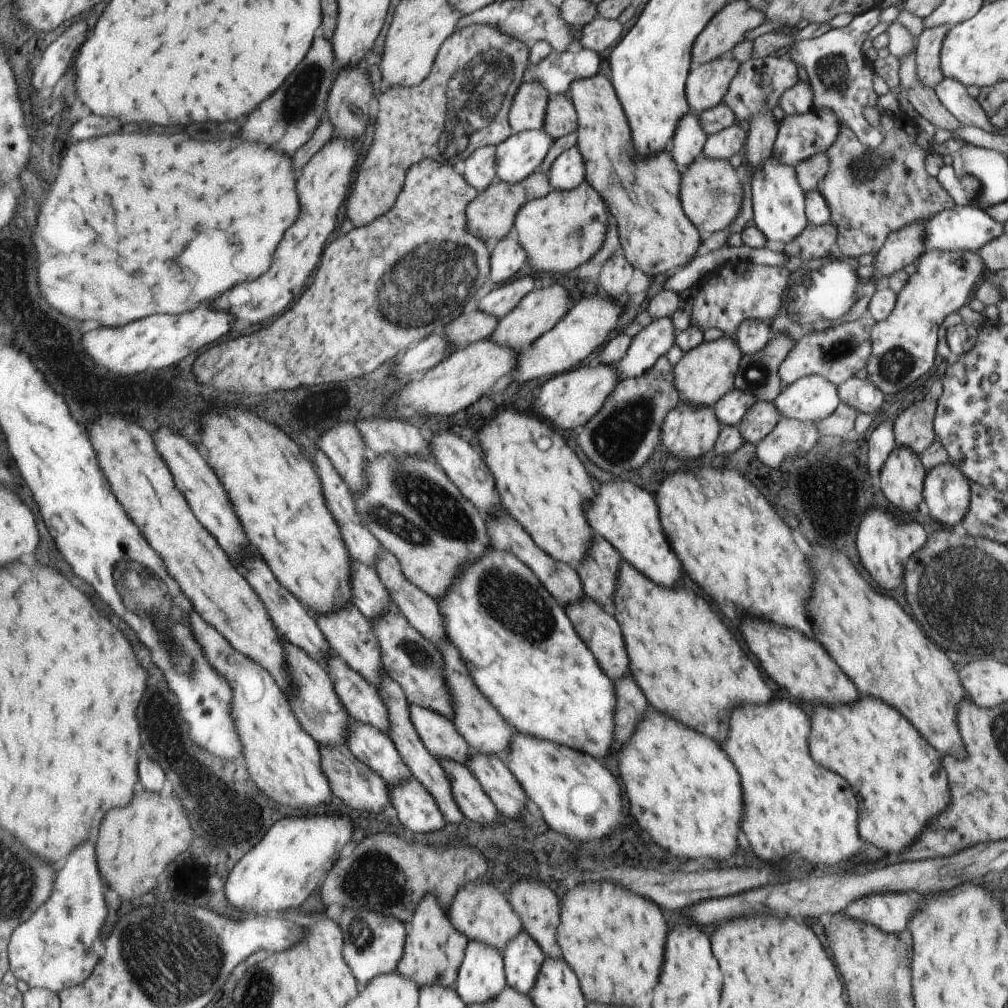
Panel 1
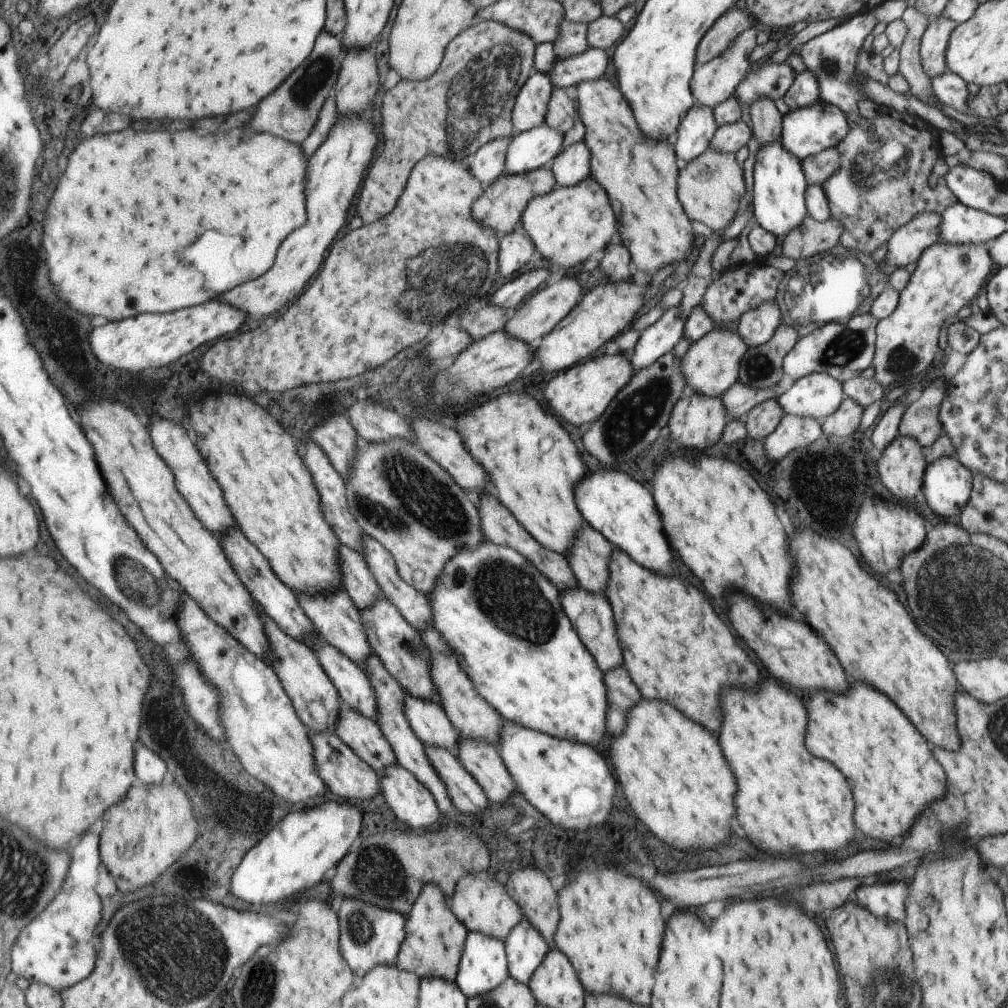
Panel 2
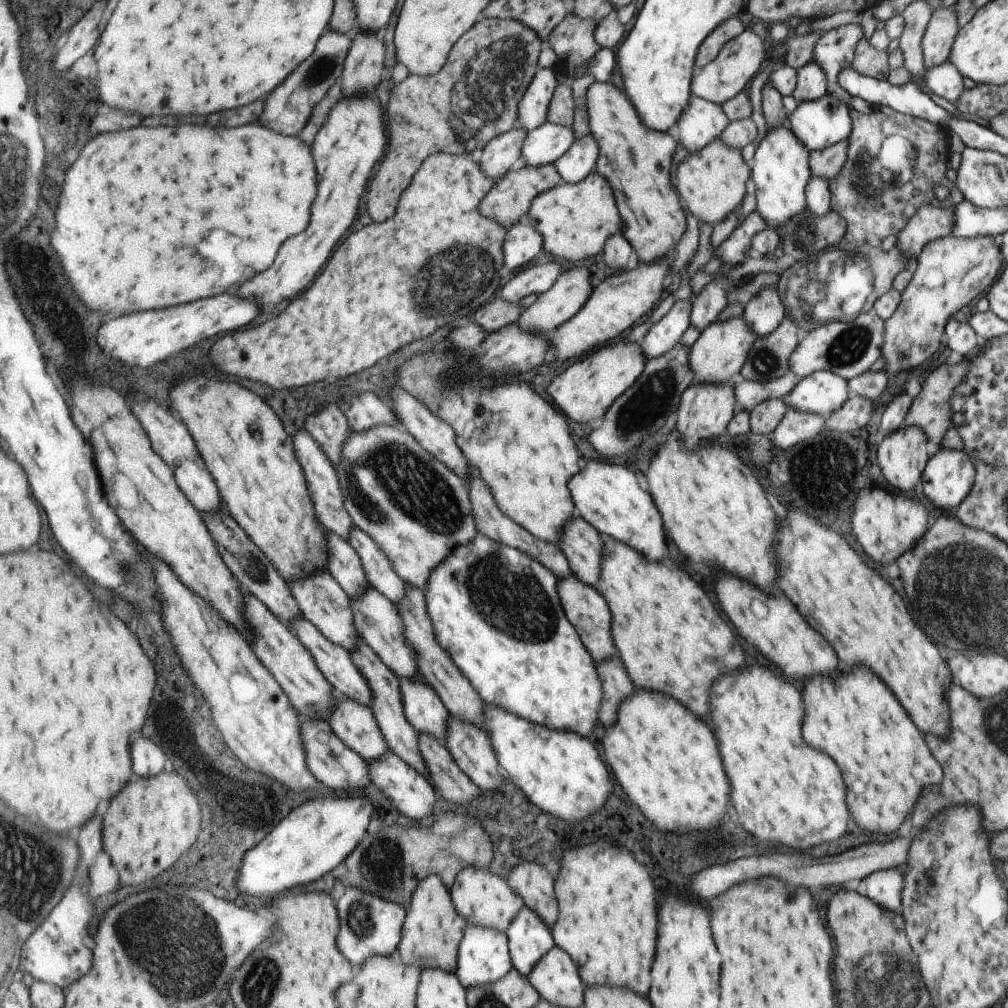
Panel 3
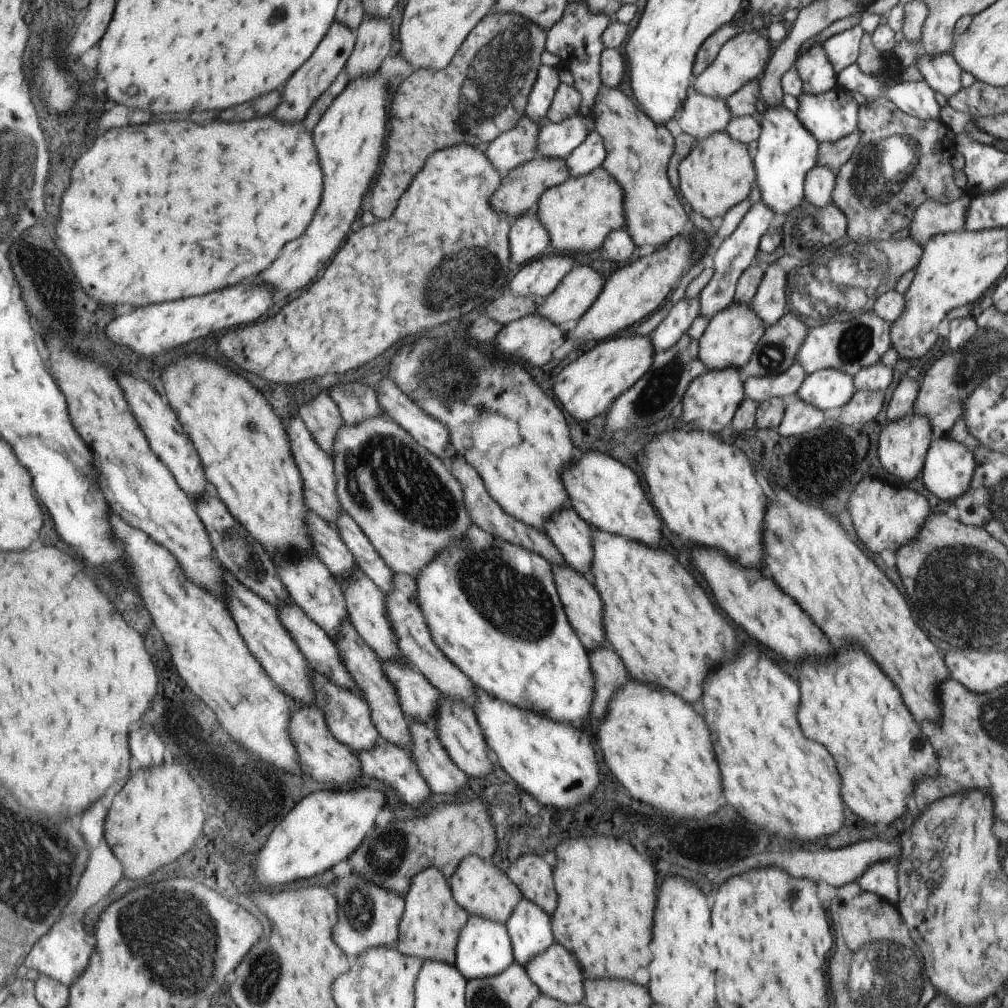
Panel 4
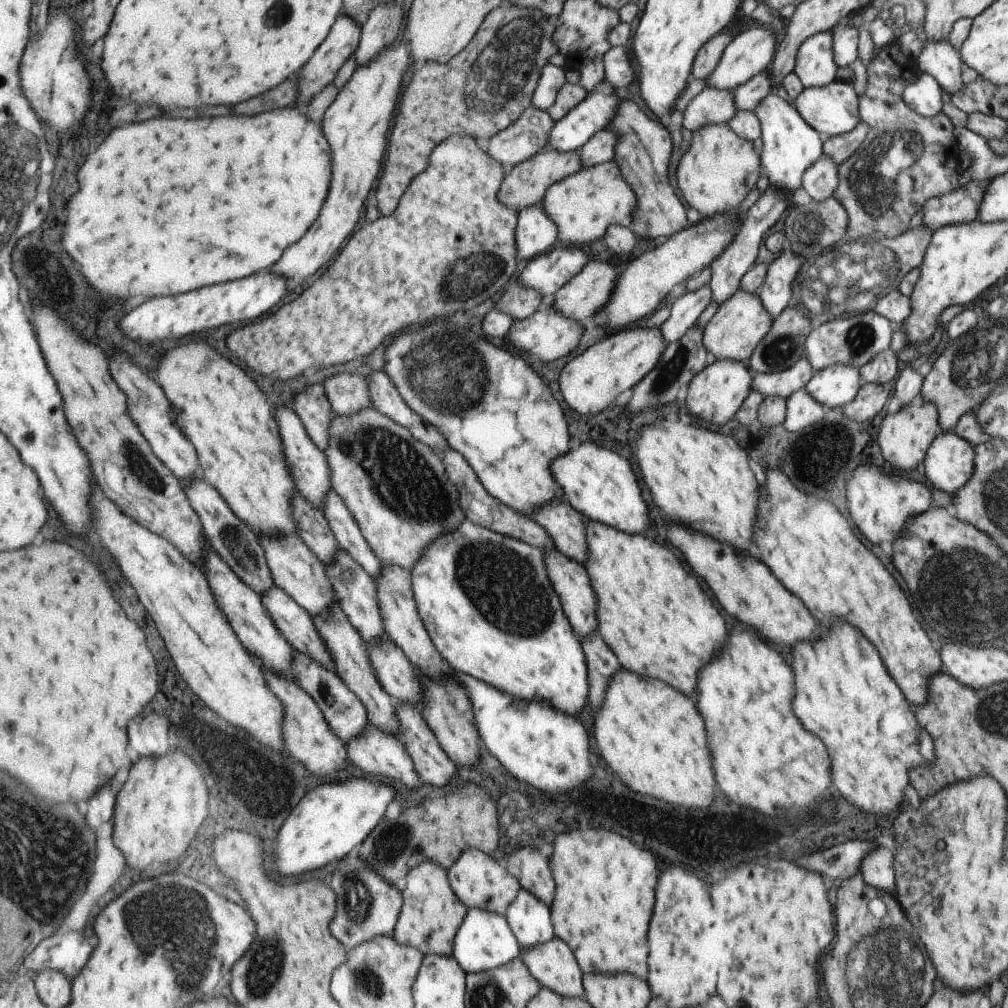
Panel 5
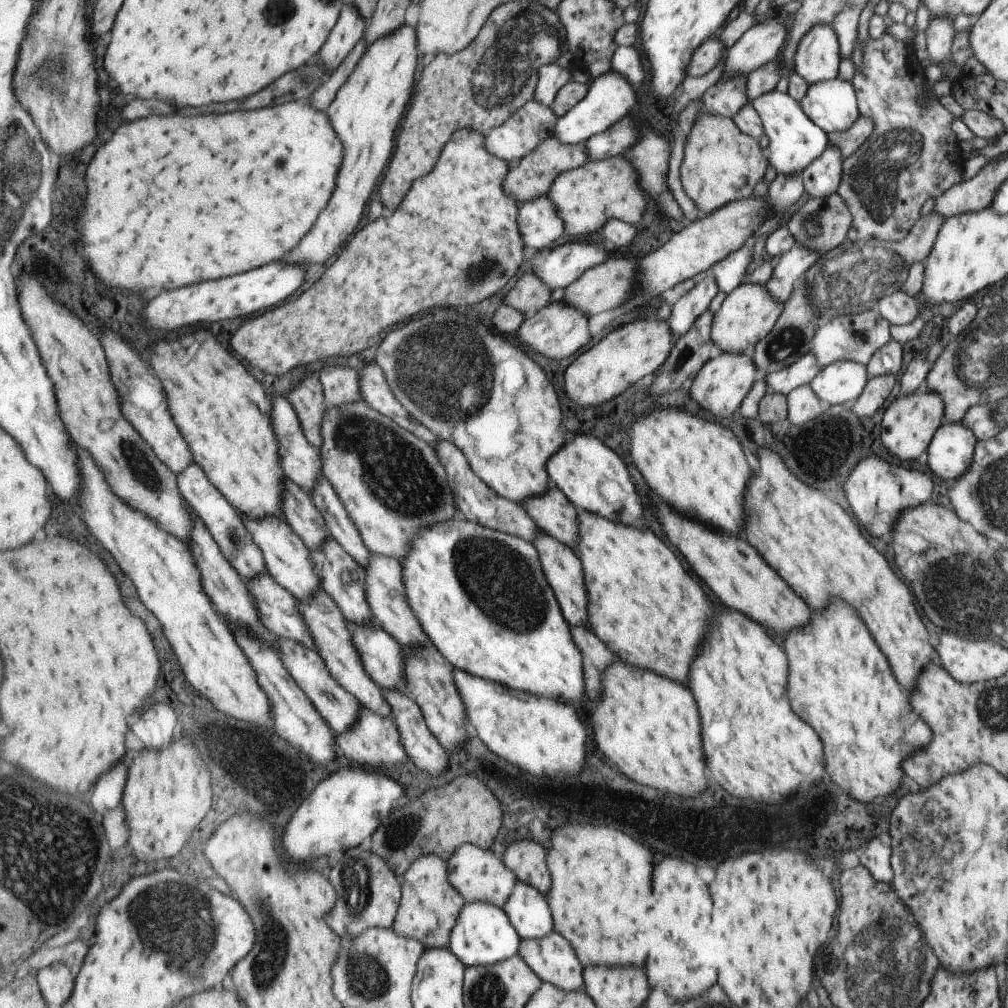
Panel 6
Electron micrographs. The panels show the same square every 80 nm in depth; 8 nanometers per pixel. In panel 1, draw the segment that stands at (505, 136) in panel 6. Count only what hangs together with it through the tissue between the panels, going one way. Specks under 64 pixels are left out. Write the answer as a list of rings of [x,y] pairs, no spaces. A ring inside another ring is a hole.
[[[498,145],[481,147],[464,162],[463,175],[479,192],[497,180],[497,149]]]

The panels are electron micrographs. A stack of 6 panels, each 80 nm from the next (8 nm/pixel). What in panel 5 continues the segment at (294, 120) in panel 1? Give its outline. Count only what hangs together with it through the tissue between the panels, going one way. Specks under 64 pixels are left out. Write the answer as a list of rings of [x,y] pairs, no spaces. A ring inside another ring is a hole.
[[[341,13],[335,25],[333,25],[332,32],[326,38],[326,41],[319,49],[316,50],[314,57],[299,73],[297,78],[300,84],[300,96],[296,99],[296,104],[300,109],[306,109],[307,104],[311,102],[312,98],[320,93],[328,84],[331,84],[341,67],[356,54],[356,50],[360,45],[360,38],[362,37],[363,27],[351,16]]]

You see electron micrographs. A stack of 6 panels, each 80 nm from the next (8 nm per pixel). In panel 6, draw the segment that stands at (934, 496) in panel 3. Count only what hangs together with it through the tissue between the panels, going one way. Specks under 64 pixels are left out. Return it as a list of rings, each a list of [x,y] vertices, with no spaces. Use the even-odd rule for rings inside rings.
[[[960,421],[946,422],[935,432],[928,446],[927,468],[947,483],[961,478],[971,466],[973,431]]]

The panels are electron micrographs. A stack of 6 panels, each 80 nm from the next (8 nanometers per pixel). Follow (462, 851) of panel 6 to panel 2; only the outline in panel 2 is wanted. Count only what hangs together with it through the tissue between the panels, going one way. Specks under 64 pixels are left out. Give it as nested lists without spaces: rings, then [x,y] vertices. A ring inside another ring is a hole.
[[[489,871],[466,874],[456,886],[456,893],[450,898],[450,905],[469,931],[485,933],[503,940],[524,918],[524,910],[518,900],[509,894],[506,885],[497,883]]]

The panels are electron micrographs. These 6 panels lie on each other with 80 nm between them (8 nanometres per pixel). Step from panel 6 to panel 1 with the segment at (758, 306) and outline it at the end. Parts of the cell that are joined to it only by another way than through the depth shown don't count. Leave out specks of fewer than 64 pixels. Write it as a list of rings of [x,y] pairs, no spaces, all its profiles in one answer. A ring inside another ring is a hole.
[[[725,335],[712,341],[701,341],[674,364],[674,385],[681,391],[682,401],[694,407],[713,406],[723,394],[733,390],[734,376],[742,352],[737,343]]]

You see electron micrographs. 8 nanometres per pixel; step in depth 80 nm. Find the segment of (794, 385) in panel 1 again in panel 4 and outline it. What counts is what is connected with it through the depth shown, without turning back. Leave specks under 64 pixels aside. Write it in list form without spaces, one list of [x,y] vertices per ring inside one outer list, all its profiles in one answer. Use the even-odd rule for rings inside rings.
[[[821,369],[808,374],[796,396],[819,410],[842,407],[855,392],[852,376],[835,369]]]

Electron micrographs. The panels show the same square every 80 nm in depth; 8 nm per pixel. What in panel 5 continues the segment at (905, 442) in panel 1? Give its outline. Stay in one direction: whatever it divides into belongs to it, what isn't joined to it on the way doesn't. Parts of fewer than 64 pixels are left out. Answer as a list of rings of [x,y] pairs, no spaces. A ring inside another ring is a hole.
[[[950,341],[947,348],[938,354],[933,362],[934,364],[931,366],[931,370],[929,370],[922,379],[919,392],[924,401],[932,402],[936,406],[938,410],[938,425],[941,425],[942,432],[953,431],[959,418],[963,416],[963,414],[977,409],[981,401],[995,388],[993,382],[975,388],[961,388],[961,386],[957,386],[957,384],[953,382],[953,376],[951,376],[951,366],[953,366],[955,350],[957,350],[957,342]]]

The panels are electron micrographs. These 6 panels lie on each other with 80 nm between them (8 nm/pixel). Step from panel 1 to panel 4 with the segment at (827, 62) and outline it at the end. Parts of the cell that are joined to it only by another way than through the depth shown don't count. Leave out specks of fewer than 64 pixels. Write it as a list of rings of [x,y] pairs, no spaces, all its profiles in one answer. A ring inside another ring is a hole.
[[[856,25],[822,42],[826,57],[836,74],[856,62],[857,46],[859,46],[861,34],[863,34],[863,29]]]

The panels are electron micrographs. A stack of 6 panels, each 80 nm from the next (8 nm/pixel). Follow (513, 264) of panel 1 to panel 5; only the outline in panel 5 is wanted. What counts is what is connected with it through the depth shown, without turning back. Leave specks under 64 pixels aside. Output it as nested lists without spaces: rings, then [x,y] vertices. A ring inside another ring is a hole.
[[[543,203],[521,209],[516,228],[519,258],[533,258],[559,245],[559,233],[559,225],[548,215]]]

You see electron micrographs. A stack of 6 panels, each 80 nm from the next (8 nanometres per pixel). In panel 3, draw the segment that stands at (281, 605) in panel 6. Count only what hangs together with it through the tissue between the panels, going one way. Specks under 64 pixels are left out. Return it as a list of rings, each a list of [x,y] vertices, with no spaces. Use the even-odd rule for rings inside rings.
[[[299,615],[292,620],[291,630],[299,637],[303,646],[313,655],[319,670],[325,675],[325,678],[334,686],[335,692],[341,696],[355,699],[361,704],[372,706],[374,692],[369,681],[363,676],[363,673],[355,666],[352,654],[346,647],[335,644],[329,640],[320,628],[317,628],[313,622]]]

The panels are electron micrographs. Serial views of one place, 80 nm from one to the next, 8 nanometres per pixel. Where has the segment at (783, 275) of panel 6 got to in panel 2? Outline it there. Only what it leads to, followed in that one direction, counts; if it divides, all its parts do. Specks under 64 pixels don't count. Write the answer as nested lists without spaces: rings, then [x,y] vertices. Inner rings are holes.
[[[775,300],[762,302],[741,314],[736,332],[745,340],[747,346],[760,345],[773,334],[782,322],[781,318]]]

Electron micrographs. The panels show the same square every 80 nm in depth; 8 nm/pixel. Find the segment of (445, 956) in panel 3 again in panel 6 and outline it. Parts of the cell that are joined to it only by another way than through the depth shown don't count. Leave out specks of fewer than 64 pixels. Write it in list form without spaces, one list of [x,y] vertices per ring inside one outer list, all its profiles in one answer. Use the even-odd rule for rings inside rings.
[[[438,854],[419,857],[403,878],[403,897],[393,926],[397,934],[415,937],[426,948],[449,947],[453,927],[466,900],[449,878],[448,862]]]

